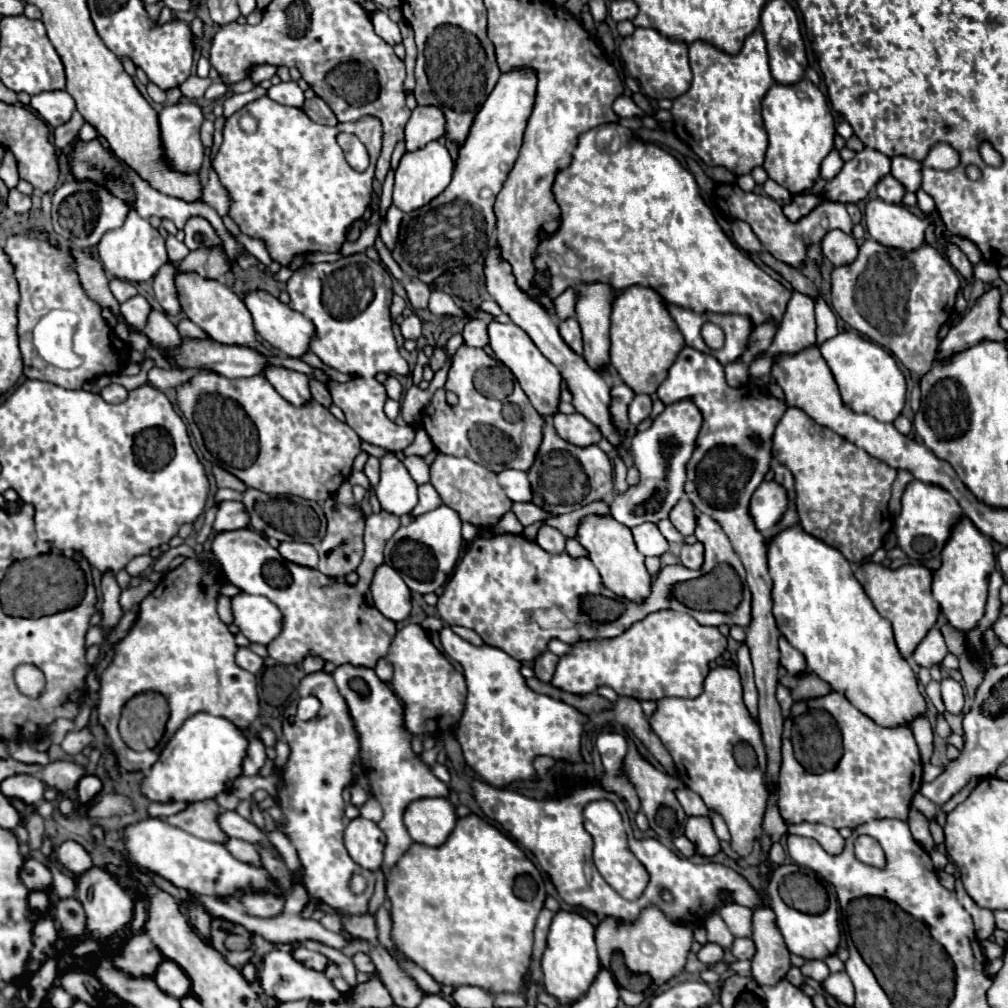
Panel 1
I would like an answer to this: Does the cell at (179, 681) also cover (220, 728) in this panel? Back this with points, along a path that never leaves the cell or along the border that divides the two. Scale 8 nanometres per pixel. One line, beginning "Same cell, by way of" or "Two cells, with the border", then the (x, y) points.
Two cells, with the border (187, 720), (188, 717), (196, 713), (206, 712), (210, 713), (210, 715), (225, 717), (240, 729)

